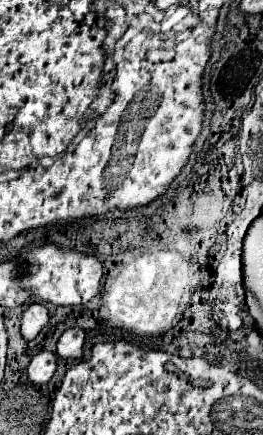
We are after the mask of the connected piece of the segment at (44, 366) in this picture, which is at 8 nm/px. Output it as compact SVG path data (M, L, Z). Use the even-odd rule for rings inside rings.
M48 350L36 354L32 358L30 366L28 366L28 378L30 378L30 382L34 382L34 384L46 384L54 376L54 372L56 372L56 366L58 366L56 360L58 360L56 354L48 352Z

